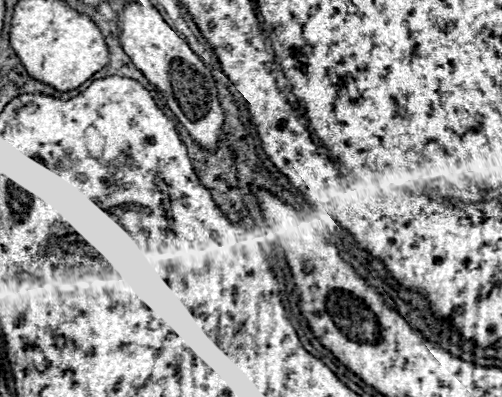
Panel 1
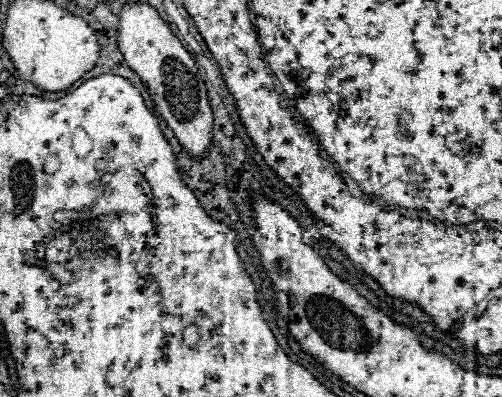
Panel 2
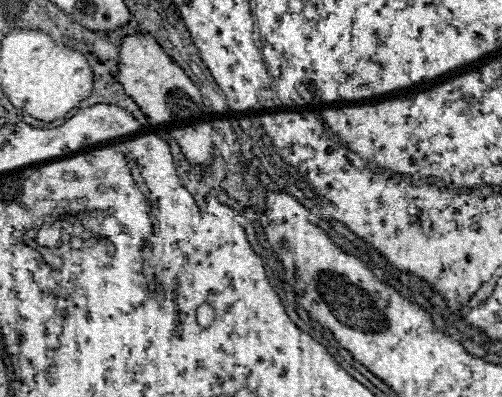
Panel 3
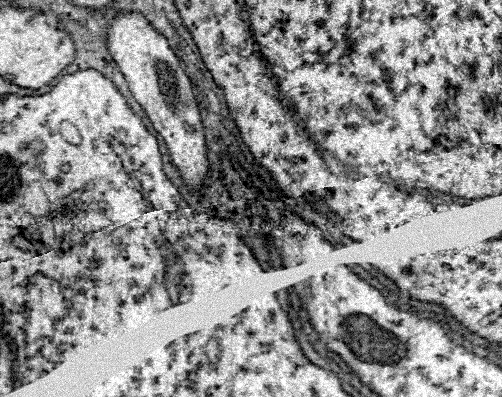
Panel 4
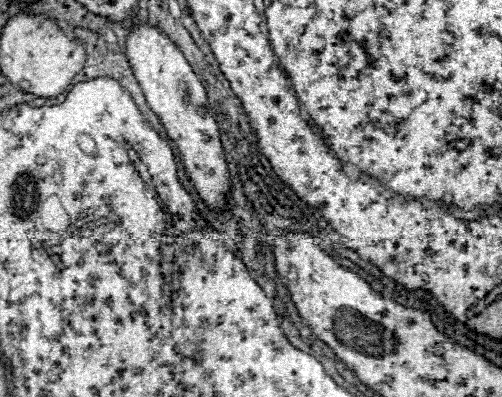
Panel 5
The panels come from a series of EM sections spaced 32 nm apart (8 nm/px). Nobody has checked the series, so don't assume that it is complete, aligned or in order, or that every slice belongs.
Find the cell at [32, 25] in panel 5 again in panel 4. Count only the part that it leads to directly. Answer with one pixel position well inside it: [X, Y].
[29, 54]

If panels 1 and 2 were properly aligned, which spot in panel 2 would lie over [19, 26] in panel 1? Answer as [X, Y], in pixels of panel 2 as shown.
[13, 24]

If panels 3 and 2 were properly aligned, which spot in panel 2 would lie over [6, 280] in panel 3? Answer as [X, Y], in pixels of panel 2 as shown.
[15, 296]

